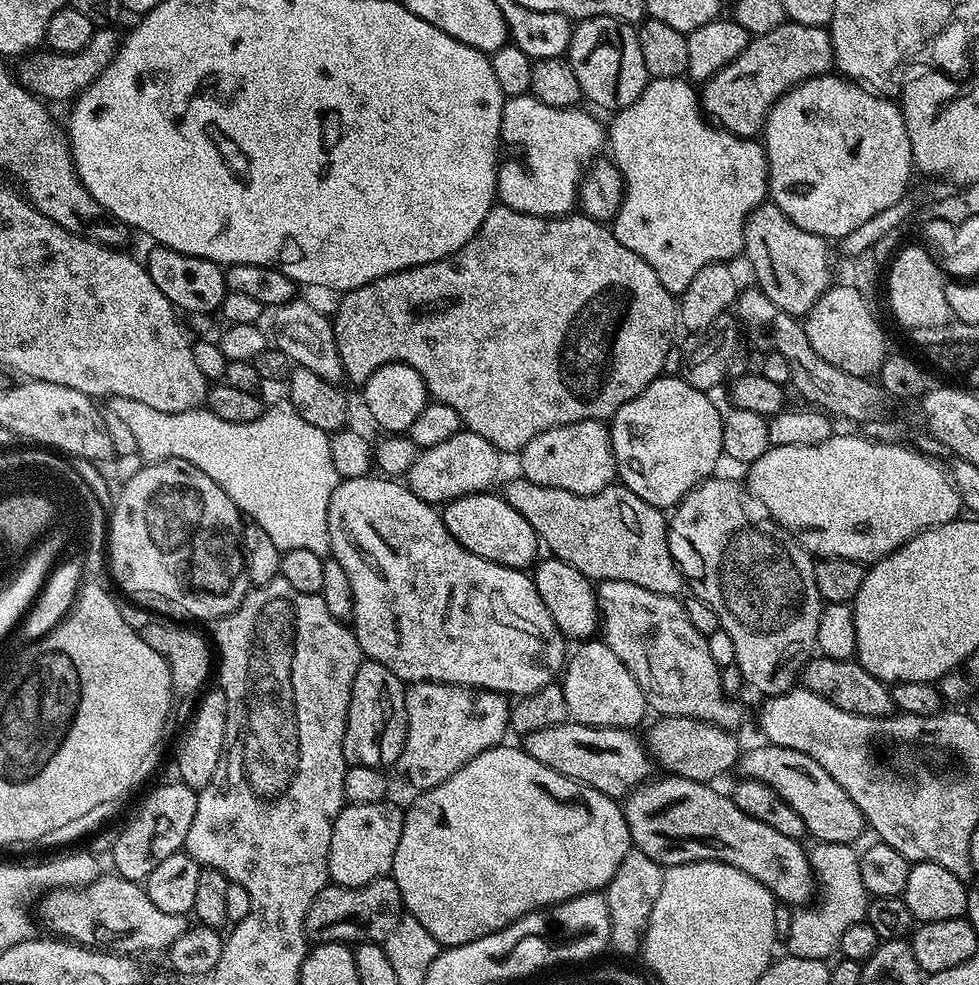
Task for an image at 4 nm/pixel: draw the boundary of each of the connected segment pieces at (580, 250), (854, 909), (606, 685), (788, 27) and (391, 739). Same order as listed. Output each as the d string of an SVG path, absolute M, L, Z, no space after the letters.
M501 203L492 207L490 214L486 214L482 226L478 226L474 238L470 238L470 242L466 242L462 250L438 262L386 274L366 286L358 286L343 293L339 300L340 305L336 308L332 326L338 355L349 381L352 379L356 386L362 386L370 378L370 374L382 366L408 364L418 370L422 382L428 387L429 397L435 403L450 406L458 413L461 425L467 431L486 438L486 442L490 442L501 454L519 453L526 442L530 442L530 438L538 438L538 434L563 424L583 420L611 421L623 404L642 394L658 379L663 370L666 352L674 347L672 335L678 332L677 297L668 292L662 282L658 282L658 274L654 274L654 270L650 270L650 266L646 266L646 262L642 262L642 258L638 258L634 250L626 250L626 246L618 242L611 227L599 220L592 220L585 214L535 216L522 214Z
M821 841L815 843L812 847L808 853L818 889L818 897L813 904L801 907L794 912L795 915L790 922L790 928L788 930L788 949L786 950L789 955L802 958L804 961L827 961L829 959L828 956L832 952L834 954L837 951L842 934L850 926L865 921L869 897L865 886L862 884L859 853L853 845Z
M589 638L579 645L576 653L569 655L562 673L562 687L566 694L569 717L575 723L595 728L635 729L636 723L646 713L642 686L626 670L622 658L610 650L603 639Z
M785 22L778 30L752 36L734 62L703 81L698 92L701 109L709 121L736 136L759 137L768 111L780 96L785 96L795 84L831 73L835 62L836 51L828 28Z
M365 659L358 666L358 674L354 674L354 686L350 690L348 717L344 731L344 758L349 765L361 764L388 770L391 769L391 764L393 767L399 761L404 749L404 739L408 736L408 723L404 709L405 687L405 681L399 680L390 670L386 670L386 666L382 666L378 662Z

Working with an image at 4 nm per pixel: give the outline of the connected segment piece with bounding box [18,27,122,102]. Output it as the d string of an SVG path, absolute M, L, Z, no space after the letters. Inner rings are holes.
M115 27L95 29L90 42L81 52L54 52L49 51L48 56L33 55L29 64L24 64L18 71L18 79L33 96L44 102L50 100L71 101L85 92L90 85L104 73L106 66L116 57L116 50L120 47L121 33L116 33Z

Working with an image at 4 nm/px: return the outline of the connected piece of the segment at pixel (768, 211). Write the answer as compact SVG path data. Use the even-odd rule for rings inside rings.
M771 202L754 209L744 227L743 255L748 256L748 264L756 275L755 283L774 306L797 318L807 317L833 287L832 252L828 247L825 237L802 230L802 226L790 222L778 205Z

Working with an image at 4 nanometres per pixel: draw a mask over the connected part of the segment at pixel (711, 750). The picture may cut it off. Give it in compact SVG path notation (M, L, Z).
M660 716L657 721L646 735L646 747L649 756L659 767L660 764L664 767L665 773L707 784L716 782L723 772L737 767L742 747L729 729L685 716Z

